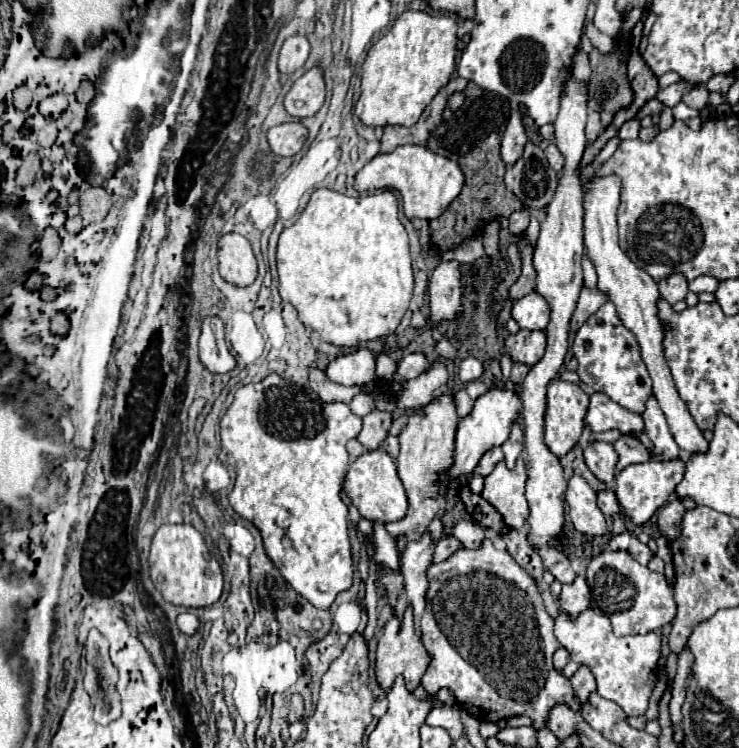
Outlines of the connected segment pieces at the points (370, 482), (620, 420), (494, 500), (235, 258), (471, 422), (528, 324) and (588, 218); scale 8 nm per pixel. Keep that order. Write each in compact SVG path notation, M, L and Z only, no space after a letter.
M373 450L359 456L347 470L343 490L353 506L361 512L361 516L371 522L395 522L407 514L405 488L397 476L395 460L385 450Z
M595 392L589 396L589 408L585 414L585 424L591 432L605 432L605 430L621 430L625 434L643 432L643 418L631 414L629 410L617 406L607 394Z
M518 458L513 470L501 460L489 474L489 480L485 480L481 496L503 516L505 526L521 528L529 516L529 506L525 502L524 459Z
M223 234L219 240L219 274L235 284L249 286L257 278L257 260L251 244L241 234Z
M491 388L485 394L481 394L475 400L473 410L459 420L457 424L457 436L455 436L455 462L453 466L447 470L447 478L449 480L459 480L461 476L467 476L475 470L477 462L481 460L481 456L493 448L493 446L501 446L511 432L513 422L519 418L521 414L521 398L515 390L509 388Z
M533 290L513 304L511 316L521 328L545 330L545 326L549 324L549 304L539 292Z
M609 174L609 176L593 176L589 178L589 182L583 182L583 244L585 250L589 254L589 258L595 264L595 270L599 274L599 286L601 290L605 290L605 294L609 296L609 300L617 306L617 314L623 322L625 328L633 330L633 334L637 336L637 342L641 346L641 356L647 364L649 376L653 380L653 396L657 398L667 424L671 428L671 434L675 438L675 442L679 444L681 450L693 454L693 450L705 450L707 440L703 438L701 430L697 428L697 424L693 422L685 402L679 398L675 386L673 386L673 376L669 374L669 366L665 362L663 350L661 350L661 342L663 342L663 326L661 320L657 316L657 298L661 298L653 278L641 270L639 266L635 266L629 256L619 248L617 244L617 206L619 206L619 176L617 174Z

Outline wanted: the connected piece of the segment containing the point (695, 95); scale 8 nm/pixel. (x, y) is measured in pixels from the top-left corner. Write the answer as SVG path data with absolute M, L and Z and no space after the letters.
M699 84L699 86L695 86L689 94L683 96L683 102L685 102L687 106L695 108L695 110L703 110L703 108L707 106L707 96L709 96L709 90L707 90L703 84Z

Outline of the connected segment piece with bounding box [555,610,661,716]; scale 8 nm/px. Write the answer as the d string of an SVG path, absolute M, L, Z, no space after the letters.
M585 610L577 618L565 618L559 614L555 620L555 636L571 654L571 660L587 666L597 680L597 694L601 698L617 702L627 716L643 716L647 700L657 682L657 660L661 646L661 630L647 632L643 636L615 636L609 618Z

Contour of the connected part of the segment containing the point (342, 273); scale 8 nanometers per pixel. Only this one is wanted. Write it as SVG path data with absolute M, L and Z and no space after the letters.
M319 188L311 194L301 216L283 228L277 244L279 294L285 302L293 304L299 320L311 330L317 330L325 342L357 346L365 340L385 338L395 332L405 314L413 294L413 269L409 238L399 222L397 206L397 198L389 190L351 198L335 190Z

